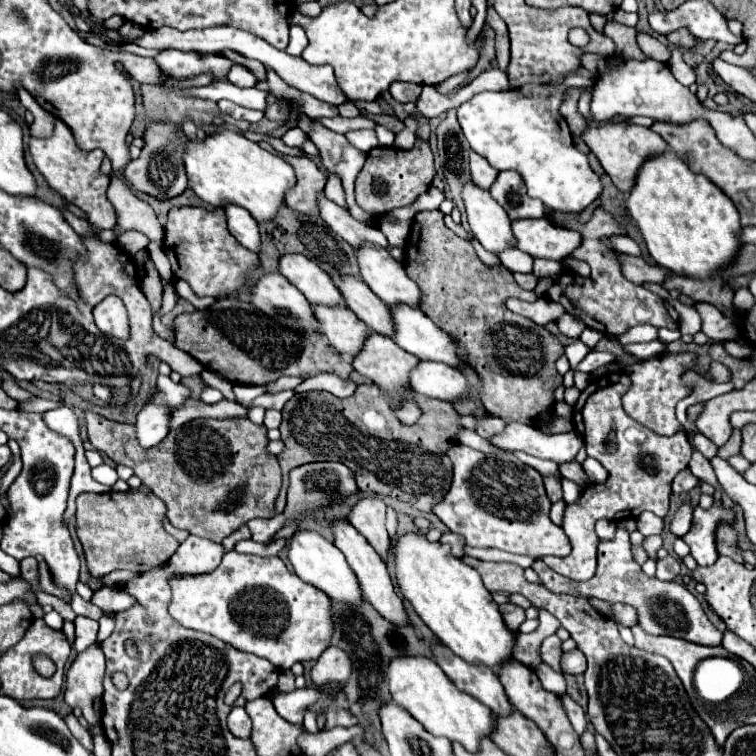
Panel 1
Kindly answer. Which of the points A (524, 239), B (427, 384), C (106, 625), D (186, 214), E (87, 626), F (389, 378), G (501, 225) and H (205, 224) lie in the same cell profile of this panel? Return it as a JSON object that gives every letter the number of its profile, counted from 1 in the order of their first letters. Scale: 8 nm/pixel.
{"A":1,"B":2,"C":3,"D":4,"E":5,"F":6,"G":7,"H":4}

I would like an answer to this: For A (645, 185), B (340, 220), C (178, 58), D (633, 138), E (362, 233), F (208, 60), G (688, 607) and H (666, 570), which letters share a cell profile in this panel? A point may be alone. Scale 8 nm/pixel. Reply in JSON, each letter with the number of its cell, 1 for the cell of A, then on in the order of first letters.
{"A":1,"B":2,"C":3,"D":4,"E":2,"F":3,"G":5,"H":6}

